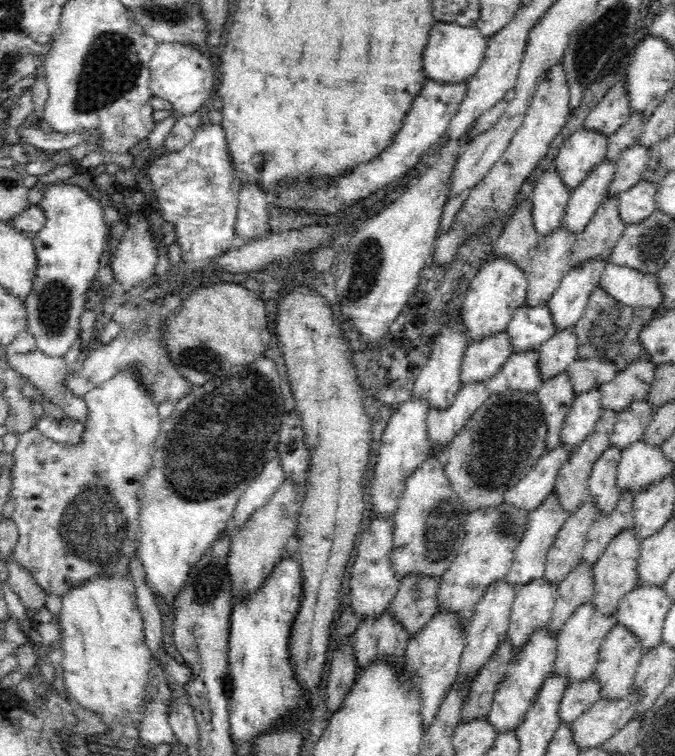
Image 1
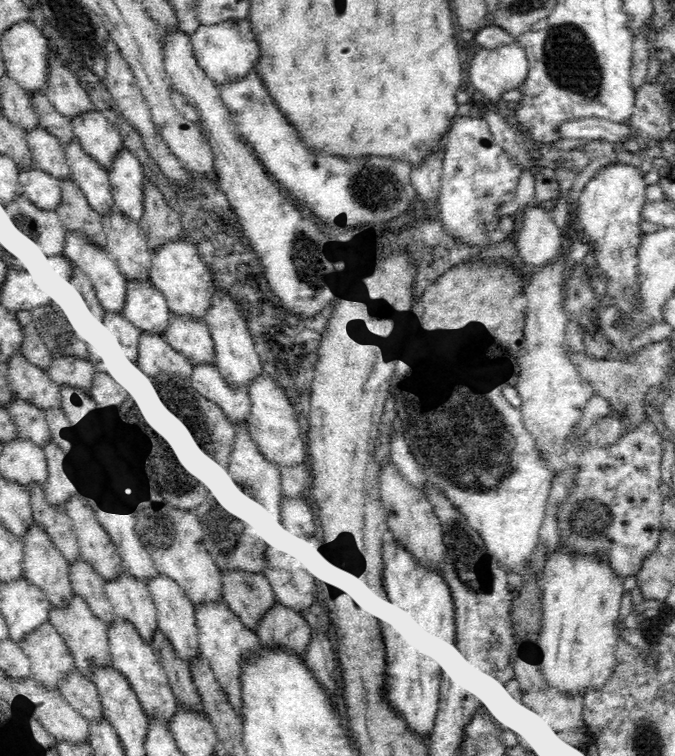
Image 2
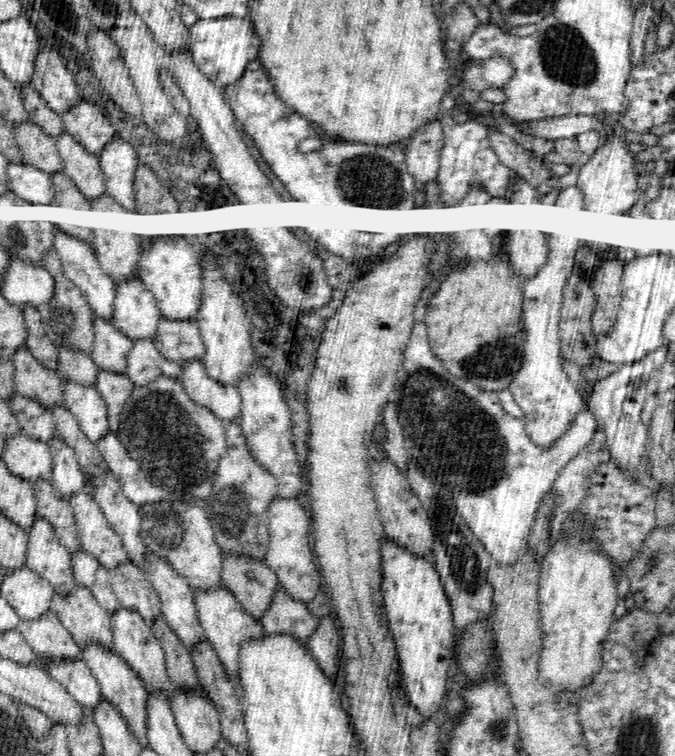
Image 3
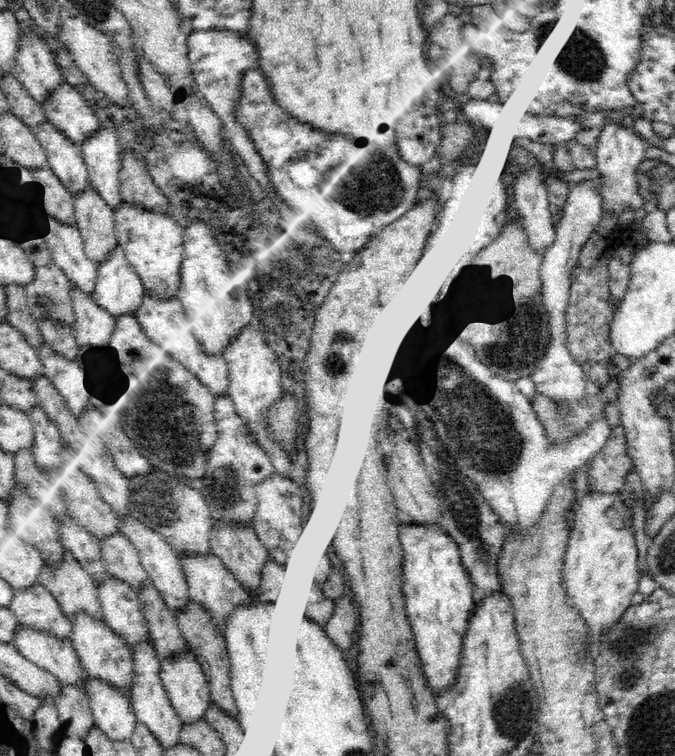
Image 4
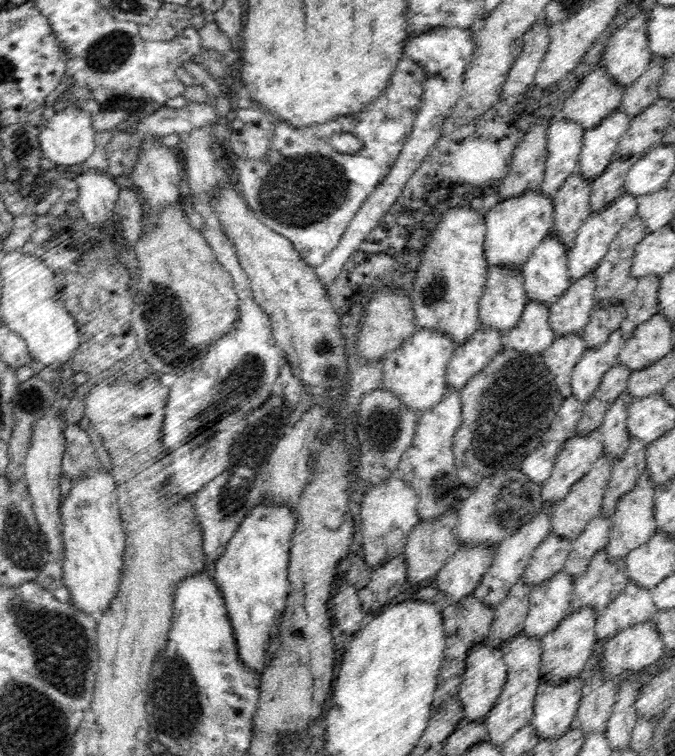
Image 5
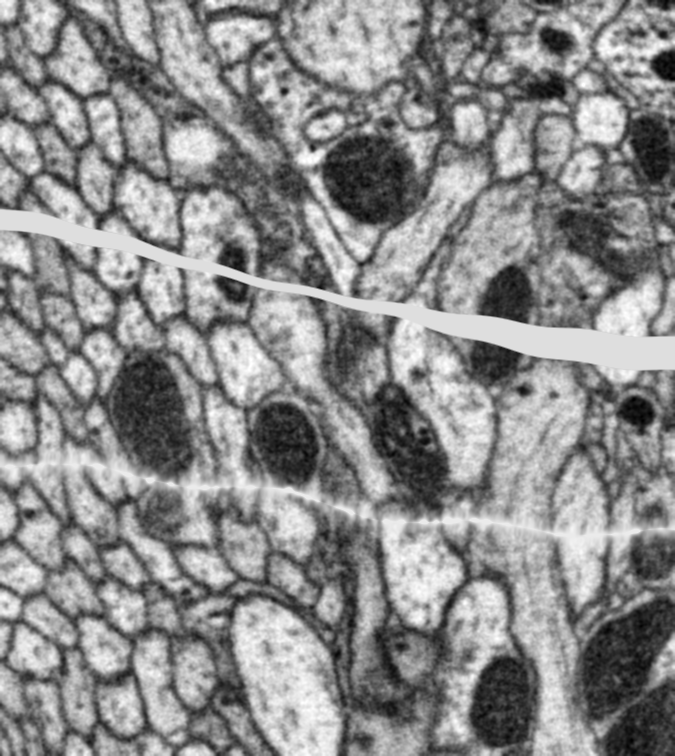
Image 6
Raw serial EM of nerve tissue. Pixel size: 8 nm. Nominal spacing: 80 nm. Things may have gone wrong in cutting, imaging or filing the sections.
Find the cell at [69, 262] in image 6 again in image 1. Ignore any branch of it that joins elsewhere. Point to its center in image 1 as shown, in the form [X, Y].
[554, 356]

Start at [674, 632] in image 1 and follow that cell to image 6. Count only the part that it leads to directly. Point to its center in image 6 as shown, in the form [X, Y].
[0, 602]

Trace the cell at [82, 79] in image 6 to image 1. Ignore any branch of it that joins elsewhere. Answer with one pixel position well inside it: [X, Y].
[583, 150]

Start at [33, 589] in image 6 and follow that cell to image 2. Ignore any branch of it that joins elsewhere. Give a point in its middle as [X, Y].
[26, 607]

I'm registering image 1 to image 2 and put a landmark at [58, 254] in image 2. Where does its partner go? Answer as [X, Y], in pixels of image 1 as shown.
[623, 261]

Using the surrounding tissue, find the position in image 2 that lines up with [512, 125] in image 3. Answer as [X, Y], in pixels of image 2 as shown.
[519, 123]

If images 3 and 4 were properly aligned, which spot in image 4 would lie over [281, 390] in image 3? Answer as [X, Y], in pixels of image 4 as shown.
[273, 374]

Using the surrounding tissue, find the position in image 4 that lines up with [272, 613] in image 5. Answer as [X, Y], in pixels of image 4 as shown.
[418, 614]

